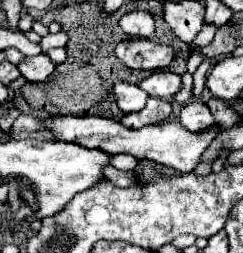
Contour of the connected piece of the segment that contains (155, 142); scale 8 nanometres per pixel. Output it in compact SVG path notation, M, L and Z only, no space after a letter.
M55 116L47 118L45 128L55 134L57 140L63 142L75 142L87 148L99 148L109 154L131 154L137 160L153 160L157 164L175 168L179 172L193 172L199 162L203 152L209 148L213 138L219 134L219 128L213 126L211 130L201 130L201 132L191 132L179 122L165 122L165 124L155 124L155 126L145 126L139 130L129 130L121 122L111 120L111 118L101 118L101 116Z

